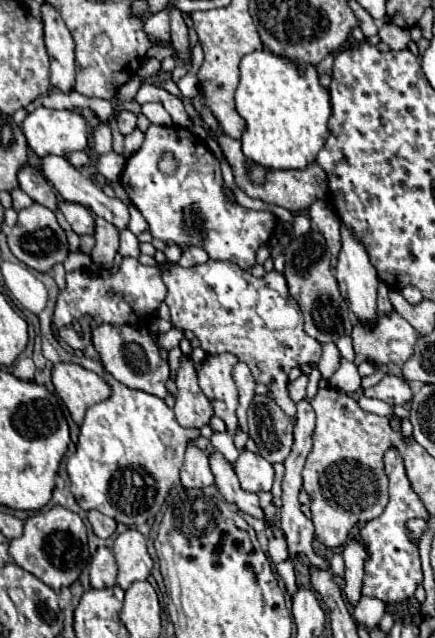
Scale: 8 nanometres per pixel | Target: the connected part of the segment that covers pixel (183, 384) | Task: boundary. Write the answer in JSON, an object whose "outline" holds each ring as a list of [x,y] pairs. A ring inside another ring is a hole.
{"outline":[[[189,356],[181,358],[181,368],[177,374],[177,402],[175,402],[175,416],[183,428],[199,428],[209,424],[213,410],[209,400],[197,386],[197,372],[193,360]]]}

